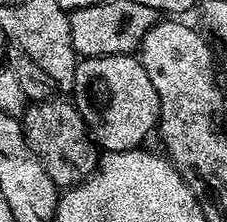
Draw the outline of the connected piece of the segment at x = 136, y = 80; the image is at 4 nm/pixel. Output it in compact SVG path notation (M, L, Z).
M134 55L89 56L75 65L73 103L87 124L91 139L103 152L140 147L159 123L159 95L145 74L145 66Z

